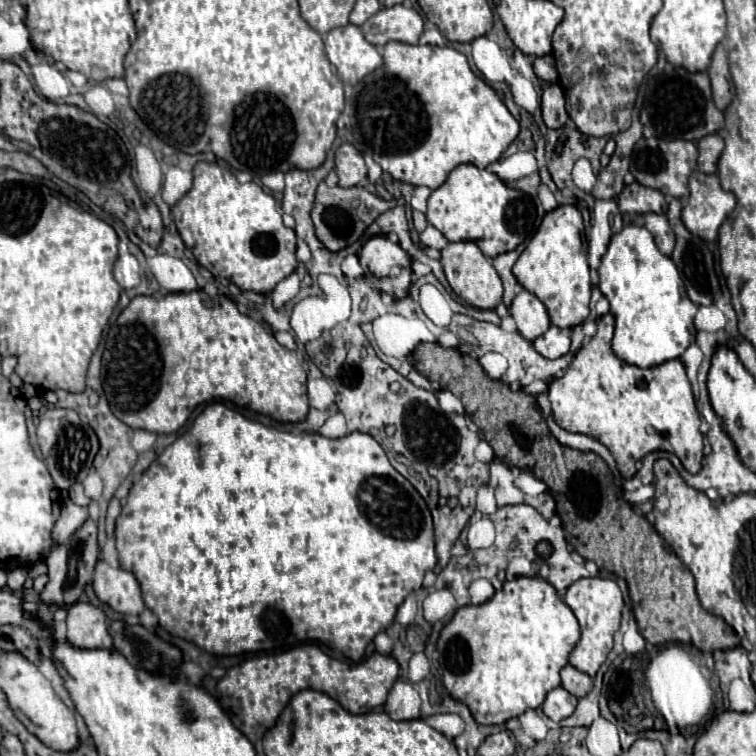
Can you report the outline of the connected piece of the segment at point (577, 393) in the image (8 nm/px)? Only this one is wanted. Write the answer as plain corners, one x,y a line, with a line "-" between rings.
614,316
598,318
598,330
592,340
576,352
568,372
550,382
548,400
554,420
564,430
592,436
610,448
626,480
634,476
636,462
656,450
676,454
690,474
698,474
704,458
704,436
700,436
700,414
684,364
670,360
646,370
626,364
610,346
612,334

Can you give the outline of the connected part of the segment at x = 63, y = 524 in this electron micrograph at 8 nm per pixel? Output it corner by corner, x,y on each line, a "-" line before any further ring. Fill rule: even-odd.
66,502
62,506
58,522
52,528
52,540
54,540
54,544
62,546
84,524
86,518
88,518
88,510
86,508
78,508
76,504

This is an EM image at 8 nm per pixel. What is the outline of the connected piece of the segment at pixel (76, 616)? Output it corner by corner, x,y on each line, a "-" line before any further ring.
74,602
68,606
68,640
78,648
110,648
108,616
100,606
90,602

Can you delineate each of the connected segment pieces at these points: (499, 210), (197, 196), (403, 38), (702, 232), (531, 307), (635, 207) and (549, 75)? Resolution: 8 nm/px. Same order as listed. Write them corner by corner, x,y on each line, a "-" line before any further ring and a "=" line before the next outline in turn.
472,164
456,166
446,182
432,192
428,198
426,218
450,242
472,240
488,258
514,250
536,232
534,200
522,190
508,188
496,174
=
198,162
194,166
194,186
190,188
190,192
184,194
184,198
178,204
172,206
172,214
176,228
186,248
192,250
196,262
208,268
214,278
226,278
244,292
272,292
274,286
286,276
290,276
298,264
294,256
296,234
292,228
284,226
276,200
254,182
240,184
228,168
216,162
=
398,4
392,8
382,8
360,28
366,40
374,46
384,46
390,40
418,44
418,38
423,33
424,20
416,10
=
698,170
692,172
688,190
690,198
682,210
682,222
690,232
710,242
716,238
720,224
734,210
736,198
720,186
716,174
704,174
=
522,290
514,298
510,306
510,316
514,318
518,332
530,342
542,336
550,328
550,318
544,304
528,290
=
638,182
626,186
618,196
618,208
622,214
630,218
638,218
644,214
666,214
668,202
662,192
654,192
652,188
642,188
=
542,56
534,60
534,72
540,80
548,82
548,84
558,84
558,72
556,72
556,64
552,56

